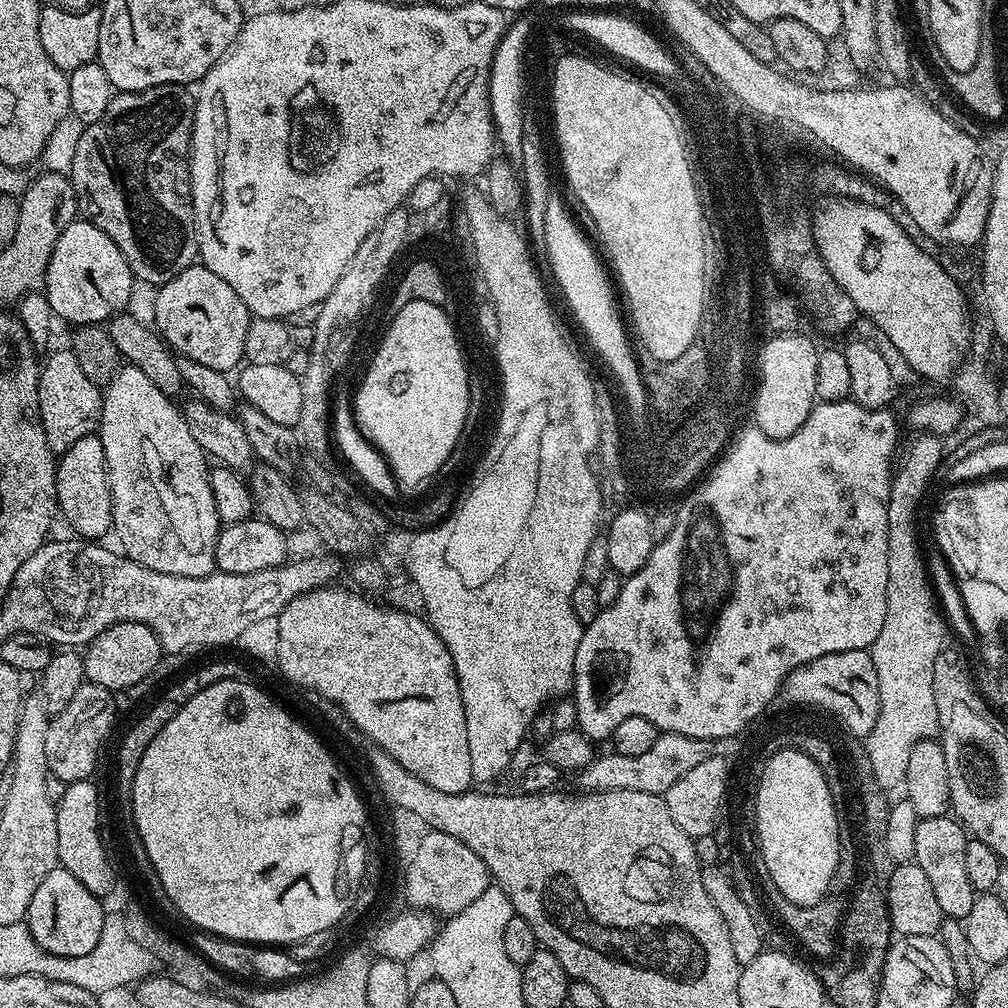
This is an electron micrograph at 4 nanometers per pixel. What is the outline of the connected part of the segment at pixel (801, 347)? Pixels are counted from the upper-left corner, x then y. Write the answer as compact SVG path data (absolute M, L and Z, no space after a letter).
M776 334L763 341L758 352L758 362L760 358L760 376L758 372L758 383L754 388L754 420L755 427L765 432L770 438L775 440L785 440L790 438L806 422L808 415L812 413L816 399L816 375L818 374L818 344L812 340L807 340L804 336L797 334Z

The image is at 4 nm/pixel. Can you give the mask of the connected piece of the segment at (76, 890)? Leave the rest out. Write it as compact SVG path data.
M57 866L42 878L38 890L34 890L34 898L30 898L26 923L30 934L34 934L34 942L42 946L50 954L59 956L77 956L90 954L98 938L102 938L104 912L101 897L96 896L74 874Z

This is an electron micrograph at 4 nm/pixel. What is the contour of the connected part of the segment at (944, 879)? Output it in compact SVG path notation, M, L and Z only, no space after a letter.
M951 815L921 818L914 841L915 863L922 866L938 906L942 906L944 917L964 922L978 894L970 886L970 877L966 875L966 846L970 839L963 824Z

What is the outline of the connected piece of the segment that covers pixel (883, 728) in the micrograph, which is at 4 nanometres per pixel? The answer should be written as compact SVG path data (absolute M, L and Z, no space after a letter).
M920 434L915 437L917 441L916 448L909 457L908 464L904 465L903 472L894 472L892 485L890 486L890 506L892 507L890 519L888 521L888 557L890 558L890 578L886 582L886 622L882 626L882 631L878 634L878 638L871 646L872 661L874 662L874 670L878 670L878 692L880 694L880 713L878 714L878 722L874 722L874 730L870 730L871 738L871 756L873 767L879 772L885 773L895 779L903 779L906 774L906 765L910 762L910 752L914 750L914 746L918 746L918 742L933 739L941 731L941 725L938 718L938 711L935 710L935 702L933 695L933 675L934 660L938 657L940 651L946 647L944 641L944 628L946 632L946 617L938 603L938 597L934 591L934 585L930 575L930 569L926 563L925 553L920 553L920 540L916 537L916 511L920 508L920 499L924 496L924 491L929 491L934 474L938 470L938 466L944 462L946 458L946 447L944 448L943 439L933 438L928 434Z

